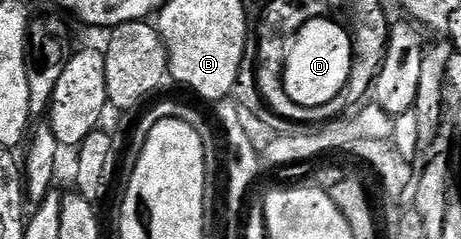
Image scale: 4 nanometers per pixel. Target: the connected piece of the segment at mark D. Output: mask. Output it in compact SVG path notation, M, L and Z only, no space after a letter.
M334 18L309 20L298 31L286 55L286 69L282 75L284 90L288 90L288 98L292 98L292 102L304 110L325 108L333 105L333 100L341 92L343 95L347 91L353 68L354 42L350 39L349 31Z

